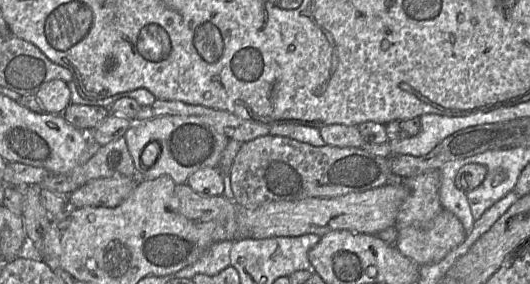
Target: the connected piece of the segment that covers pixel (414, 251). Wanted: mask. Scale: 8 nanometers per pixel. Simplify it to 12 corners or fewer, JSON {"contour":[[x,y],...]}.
{"contour":[[443,208],[428,226],[398,229],[394,245],[421,266],[464,242]]}

